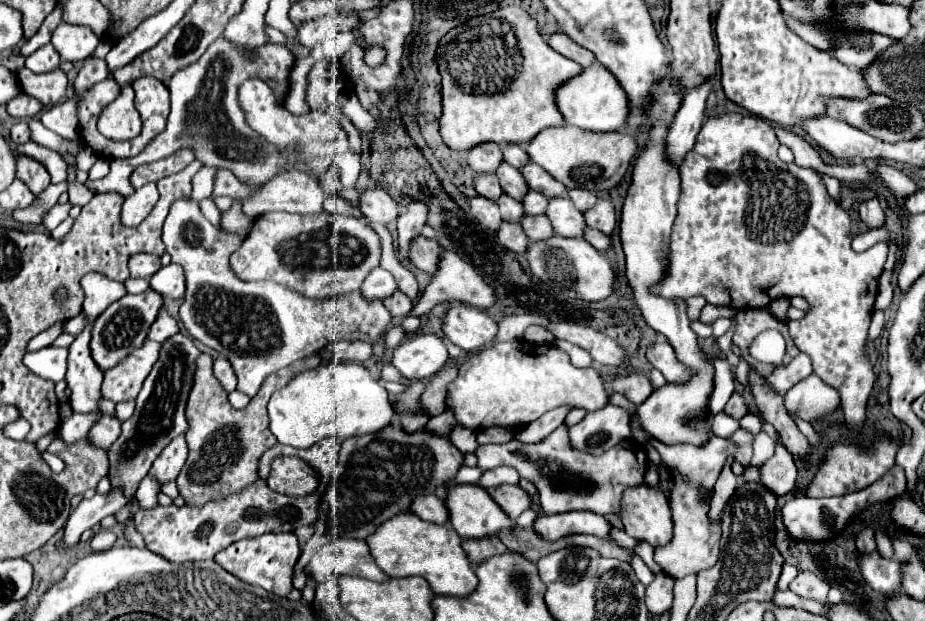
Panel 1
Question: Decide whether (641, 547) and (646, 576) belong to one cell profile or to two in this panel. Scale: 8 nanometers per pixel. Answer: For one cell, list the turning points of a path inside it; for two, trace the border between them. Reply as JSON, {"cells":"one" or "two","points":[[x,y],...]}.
{"cells":"two","points":[[633,554],[636,554],[638,558],[641,558],[644,561],[644,564],[646,564],[646,566],[648,566],[648,568],[655,575]]}

